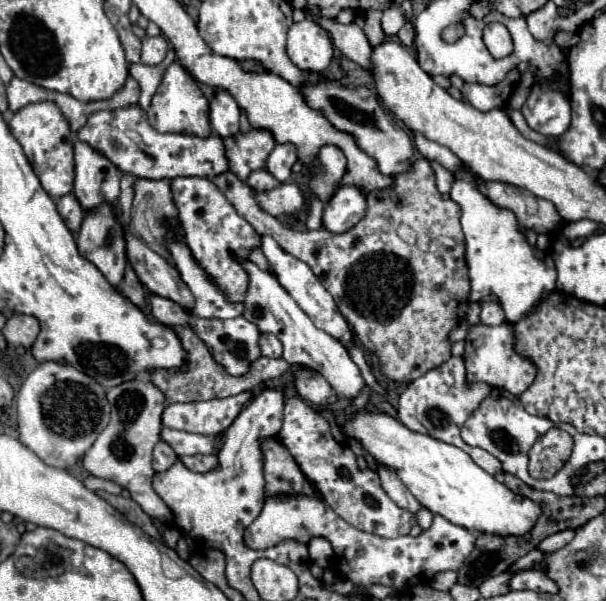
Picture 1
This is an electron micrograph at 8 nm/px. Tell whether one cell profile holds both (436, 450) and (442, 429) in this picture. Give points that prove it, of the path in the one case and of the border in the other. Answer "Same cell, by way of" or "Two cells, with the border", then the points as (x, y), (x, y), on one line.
Two cells, with the border (398, 418), (413, 432), (428, 434), (431, 438), (436, 438), (461, 448), (461, 450), (464, 450), (471, 456), (475, 464), (478, 464), (487, 472)

